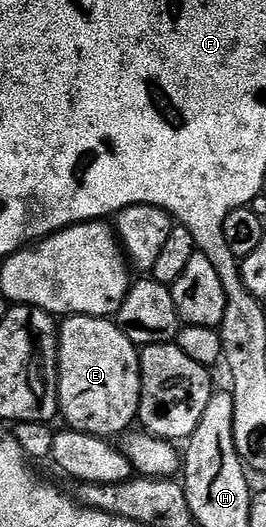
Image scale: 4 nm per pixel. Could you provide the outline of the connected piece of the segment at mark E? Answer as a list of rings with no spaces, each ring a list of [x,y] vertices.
[[[68,317],[61,322],[58,330],[58,407],[61,420],[66,420],[65,424],[71,429],[96,435],[107,439],[114,439],[117,433],[125,434],[131,428],[130,424],[135,424],[138,415],[138,404],[142,398],[142,363],[140,360],[139,346],[127,339],[118,329],[113,320],[105,317]]]

